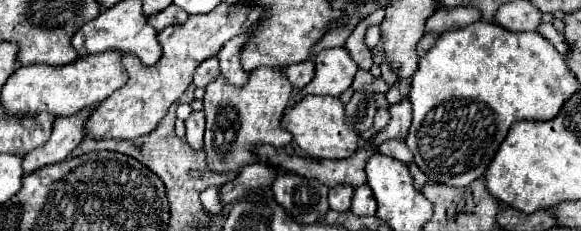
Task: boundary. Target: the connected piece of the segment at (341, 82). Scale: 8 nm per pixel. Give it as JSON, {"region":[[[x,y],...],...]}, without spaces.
{"region":[[[345,48],[321,50],[315,56],[315,78],[309,82],[309,86],[301,88],[293,96],[293,100],[299,102],[309,94],[339,96],[351,86],[357,70],[359,70],[357,64],[349,58],[349,52]]]}

